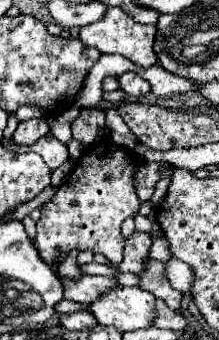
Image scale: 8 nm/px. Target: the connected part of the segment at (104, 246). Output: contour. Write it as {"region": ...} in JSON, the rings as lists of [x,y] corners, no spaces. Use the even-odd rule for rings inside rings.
{"region":[[[108,140],[92,148],[92,156],[80,158],[70,178],[58,188],[56,196],[42,206],[36,250],[44,262],[54,264],[60,254],[66,254],[72,248],[103,254],[113,263],[122,260],[124,236],[120,226],[128,216],[136,216],[140,206],[134,190],[132,160],[134,158],[126,150],[116,148]]]}

